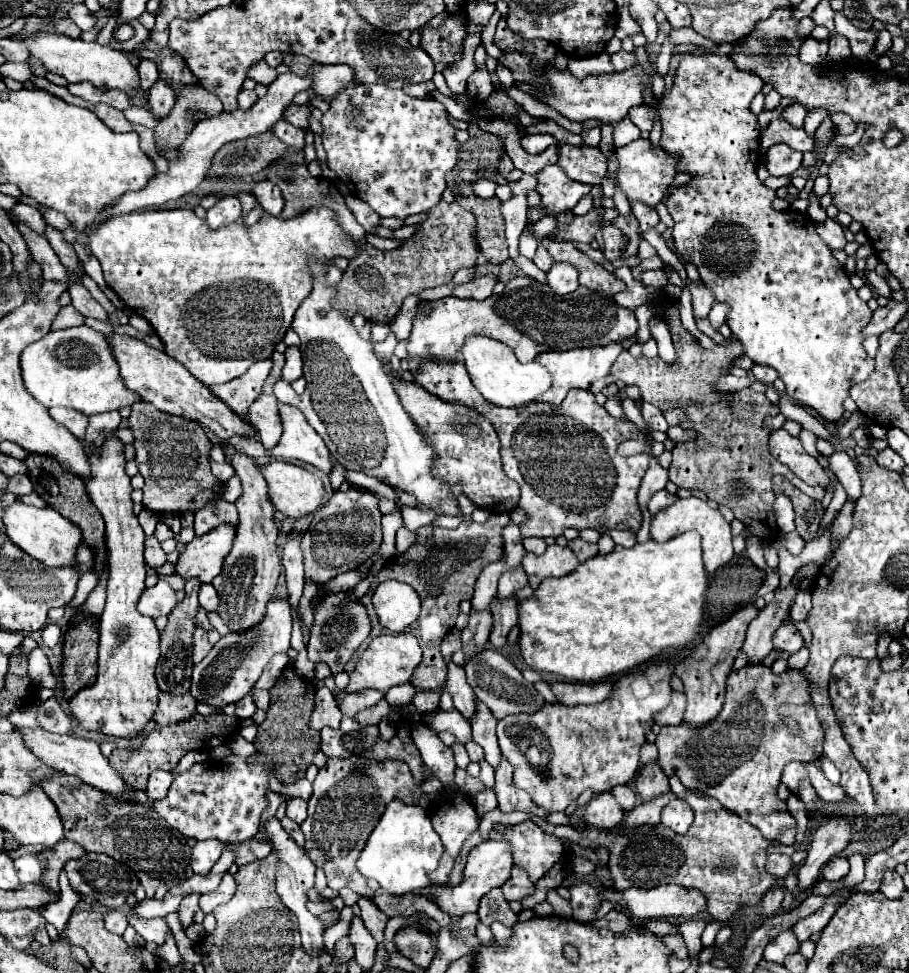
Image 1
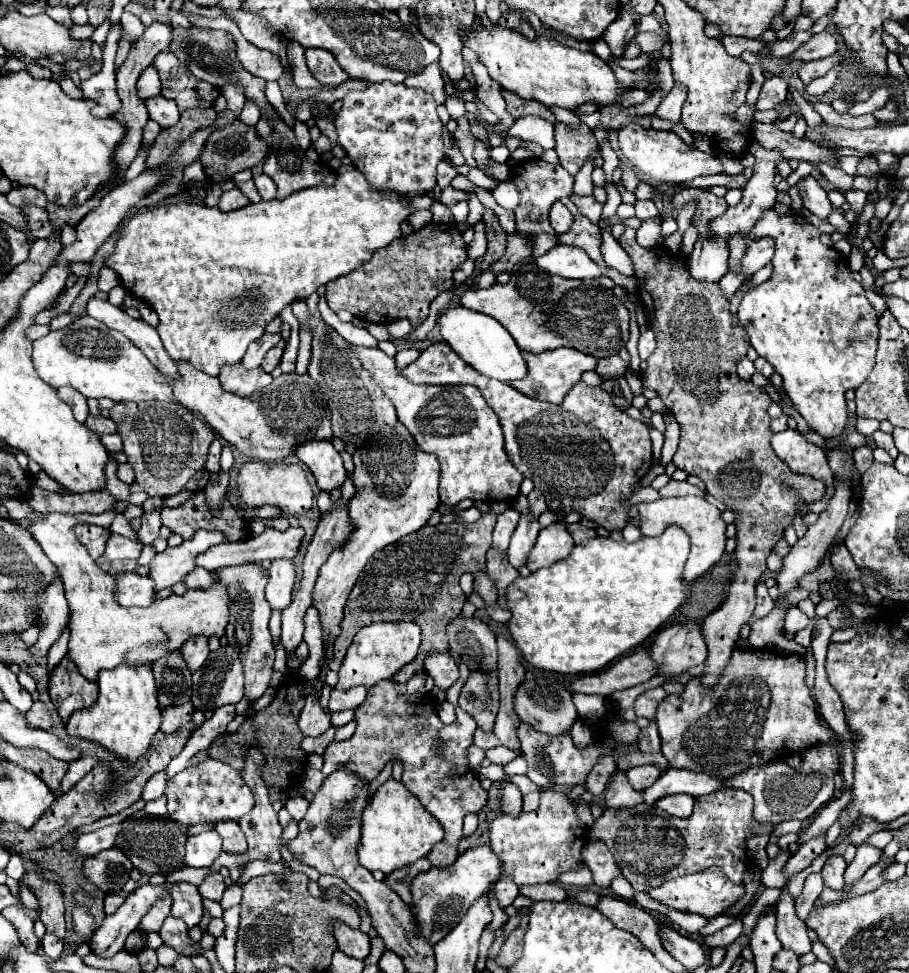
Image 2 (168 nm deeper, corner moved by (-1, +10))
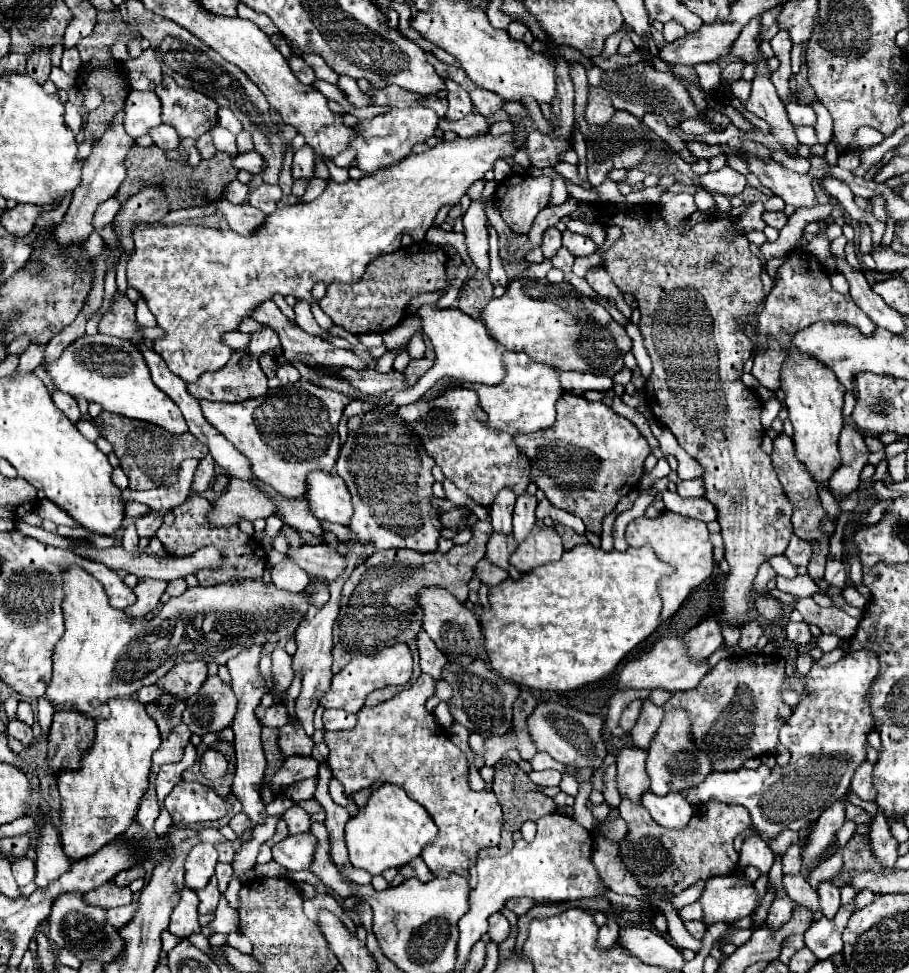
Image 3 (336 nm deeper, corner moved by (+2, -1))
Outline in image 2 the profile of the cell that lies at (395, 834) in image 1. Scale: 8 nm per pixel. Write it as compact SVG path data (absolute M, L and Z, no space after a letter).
M388 778L376 794L370 798L368 808L362 812L362 836L358 846L358 860L370 872L382 870L390 874L402 866L414 864L418 858L424 858L434 844L444 838L444 830L438 820L420 804L402 782Z

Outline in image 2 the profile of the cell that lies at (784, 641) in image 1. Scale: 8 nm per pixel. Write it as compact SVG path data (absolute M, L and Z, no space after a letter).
M790 608L788 612L786 612L786 620L784 620L784 628L786 628L786 632L792 632L792 634L796 634L796 632L800 632L802 628L806 628L808 626L808 616L800 610L800 608Z

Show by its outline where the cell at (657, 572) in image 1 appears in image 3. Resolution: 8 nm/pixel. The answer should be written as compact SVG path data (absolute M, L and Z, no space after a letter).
M585 543L565 551L559 561L533 569L519 581L513 581L511 577L505 579L491 591L489 609L483 609L481 615L485 651L491 667L501 673L503 679L529 689L571 691L607 677L631 649L659 627L661 597L657 585L671 573L673 567L661 561L651 547L629 547L623 553L607 553L601 547Z

